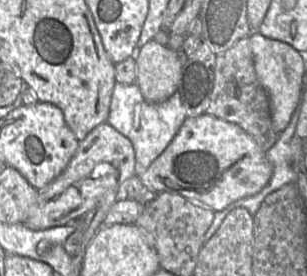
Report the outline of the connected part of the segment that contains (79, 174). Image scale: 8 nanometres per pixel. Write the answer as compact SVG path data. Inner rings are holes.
M107 121L99 124L79 141L78 148L65 170L46 188L38 190L37 202L24 225L33 230L44 230L66 225L70 220L79 220L77 218L89 212L105 192L118 188L136 175L135 165L132 142ZM104 162L110 165L110 169L106 174L94 178L93 169L97 164Z

